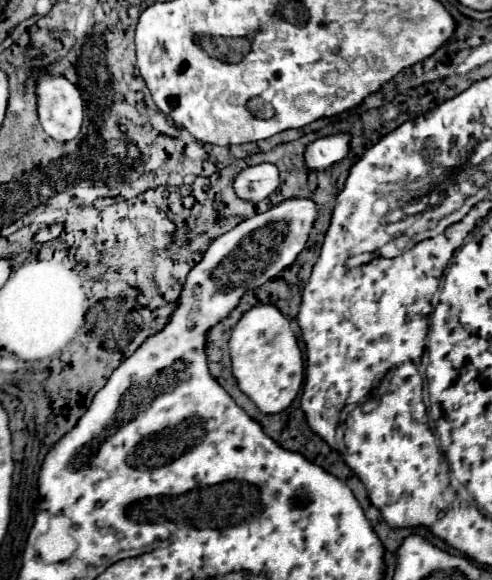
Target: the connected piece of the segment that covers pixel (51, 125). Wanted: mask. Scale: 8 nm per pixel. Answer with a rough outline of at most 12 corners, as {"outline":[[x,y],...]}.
{"outline":[[38,75],[42,127],[80,133],[82,95],[64,75]]}

